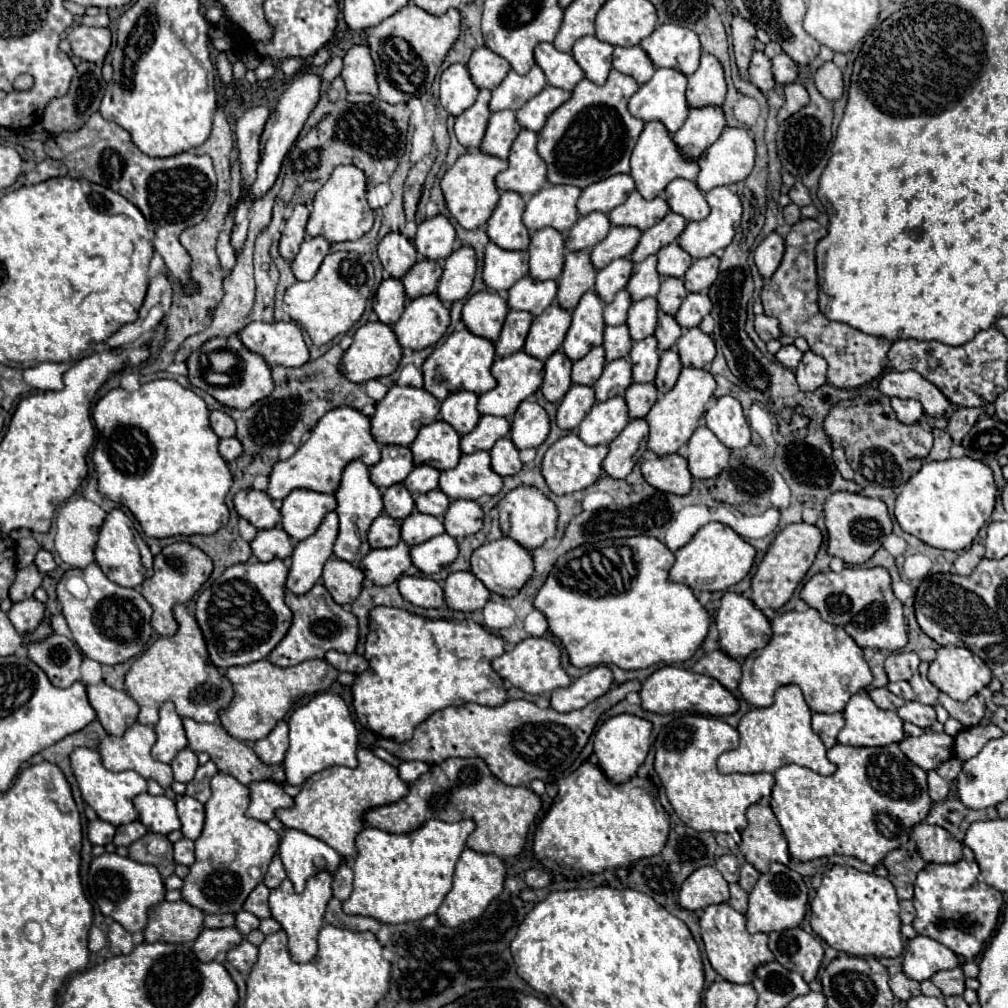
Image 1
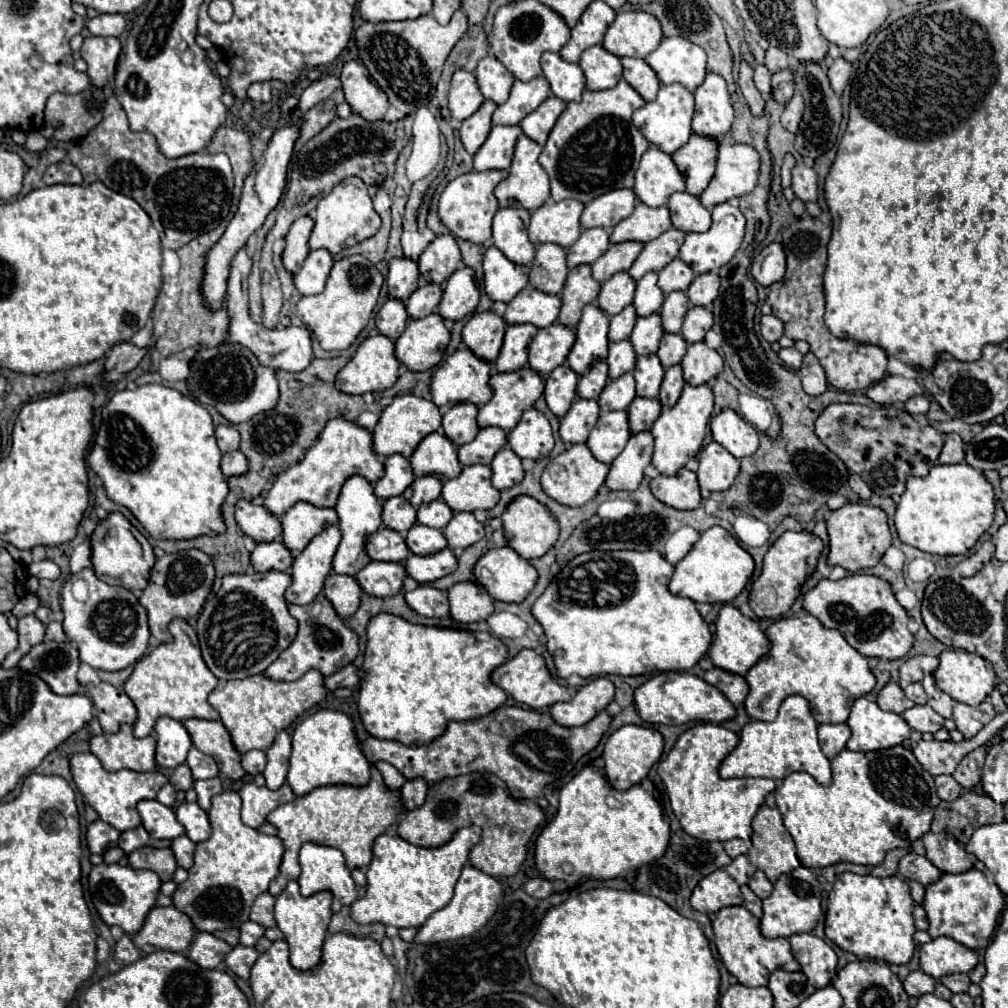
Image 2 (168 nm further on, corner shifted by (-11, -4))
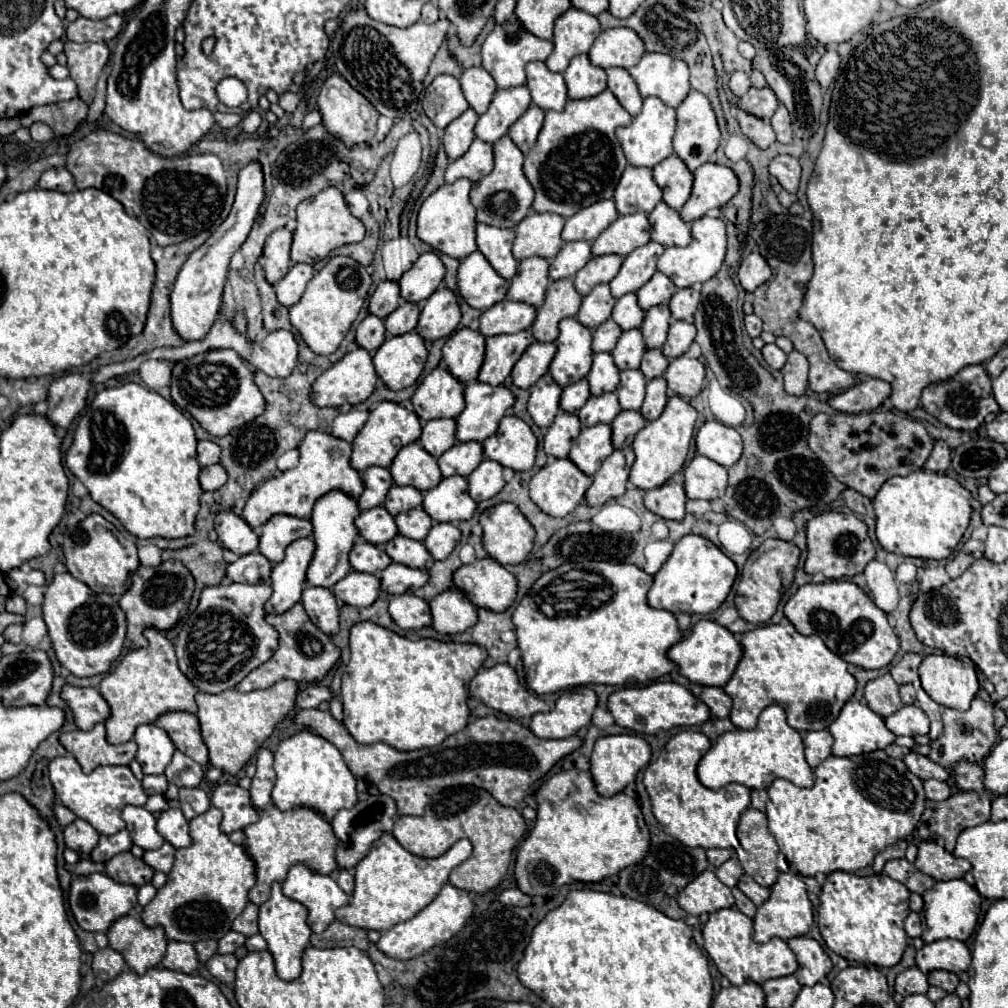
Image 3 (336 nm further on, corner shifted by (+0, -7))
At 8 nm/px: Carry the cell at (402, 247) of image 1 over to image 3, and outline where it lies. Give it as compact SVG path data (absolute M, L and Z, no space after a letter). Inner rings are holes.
M383 280L369 298L369 312L379 318L387 318L399 306L399 300L401 300L399 282Z

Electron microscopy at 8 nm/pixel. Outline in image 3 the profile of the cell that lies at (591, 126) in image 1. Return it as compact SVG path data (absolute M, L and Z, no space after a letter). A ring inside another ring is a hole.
M609 90L591 98L569 100L563 112L549 110L539 138L523 166L527 180L535 190L533 210L557 212L567 218L597 200L611 198L625 166L629 164L615 130L629 124L629 120L631 114Z

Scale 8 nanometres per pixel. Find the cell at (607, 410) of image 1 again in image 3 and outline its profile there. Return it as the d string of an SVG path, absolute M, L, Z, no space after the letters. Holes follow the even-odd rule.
M595 424L581 430L573 448L569 452L569 460L575 462L585 474L595 474L601 462L613 454L613 440L611 440L611 426L609 424Z

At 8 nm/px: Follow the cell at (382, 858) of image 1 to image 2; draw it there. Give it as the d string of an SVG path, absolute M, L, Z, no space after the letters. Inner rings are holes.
M466 827L456 831L456 835L452 837L452 841L448 841L442 847L436 849L426 849L426 847L416 847L408 841L404 841L398 835L380 835L374 841L374 857L368 865L366 877L368 877L368 889L366 895L358 901L354 901L350 905L352 909L352 919L360 925L368 925L368 923L382 923L382 925L394 925L394 927L420 927L434 911L442 909L454 895L454 885L460 877L462 867L468 861L468 853L470 849L480 841L482 829L480 827Z

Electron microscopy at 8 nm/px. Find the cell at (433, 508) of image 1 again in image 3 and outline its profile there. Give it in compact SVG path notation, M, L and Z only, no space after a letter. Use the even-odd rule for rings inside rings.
M413 508L409 512L397 514L395 520L397 520L399 534L409 536L413 540L423 540L427 536L427 532L431 530L431 526L433 526L431 516L423 508Z

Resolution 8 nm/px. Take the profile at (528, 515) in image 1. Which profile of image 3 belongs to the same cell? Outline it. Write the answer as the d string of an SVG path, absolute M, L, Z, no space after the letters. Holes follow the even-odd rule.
M501 502L481 514L483 548L499 564L521 564L533 548L533 526L515 504Z

